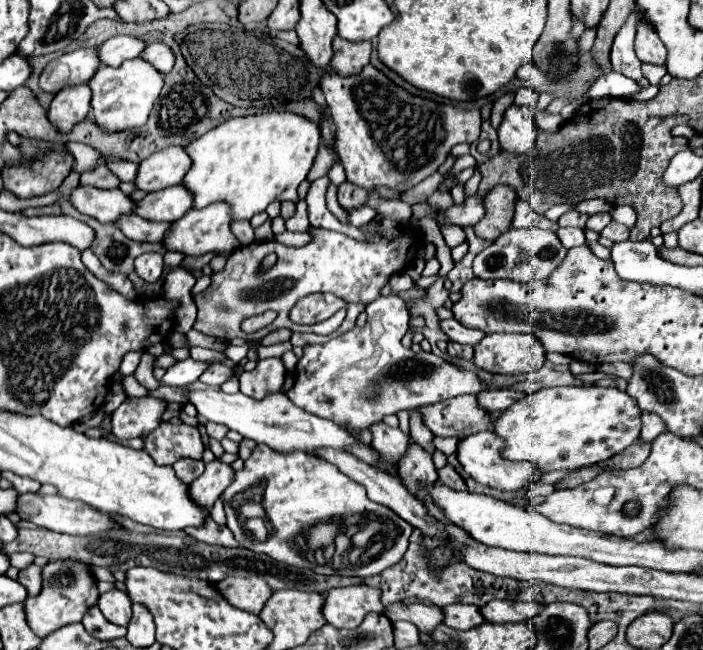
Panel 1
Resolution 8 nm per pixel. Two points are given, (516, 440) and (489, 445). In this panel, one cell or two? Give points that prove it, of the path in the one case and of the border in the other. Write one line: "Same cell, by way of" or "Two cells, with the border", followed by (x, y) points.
Two cells, with the border (491, 430), (494, 431), (494, 435), (498, 435), (503, 440), (502, 455), (506, 459), (529, 461), (534, 464), (534, 467), (540, 468), (546, 473)

